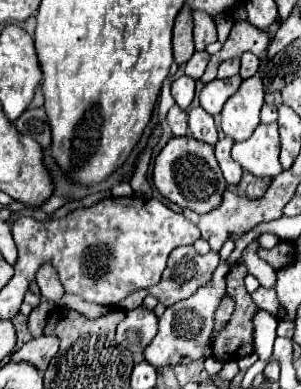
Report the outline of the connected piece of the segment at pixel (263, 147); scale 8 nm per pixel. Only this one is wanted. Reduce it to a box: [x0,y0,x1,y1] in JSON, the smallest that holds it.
[232,123,282,177]

